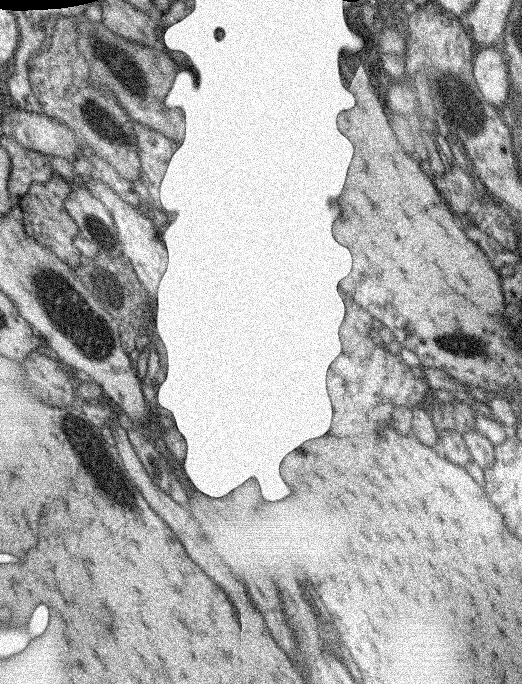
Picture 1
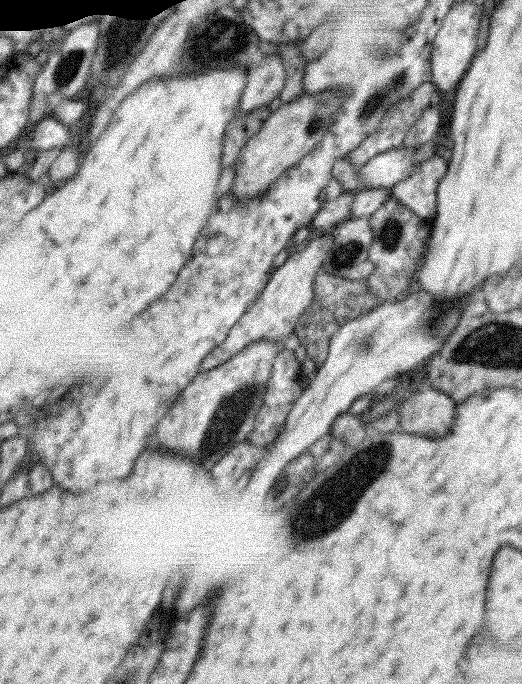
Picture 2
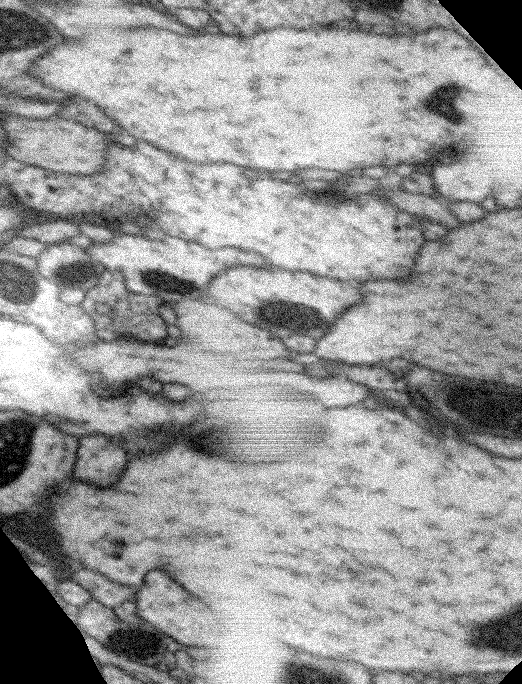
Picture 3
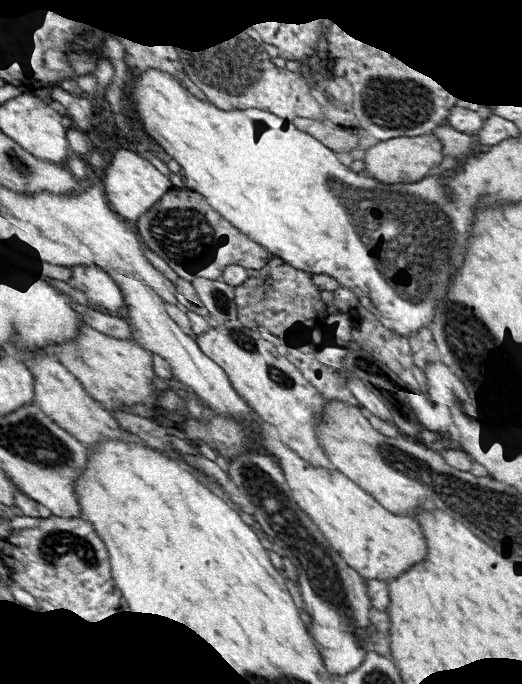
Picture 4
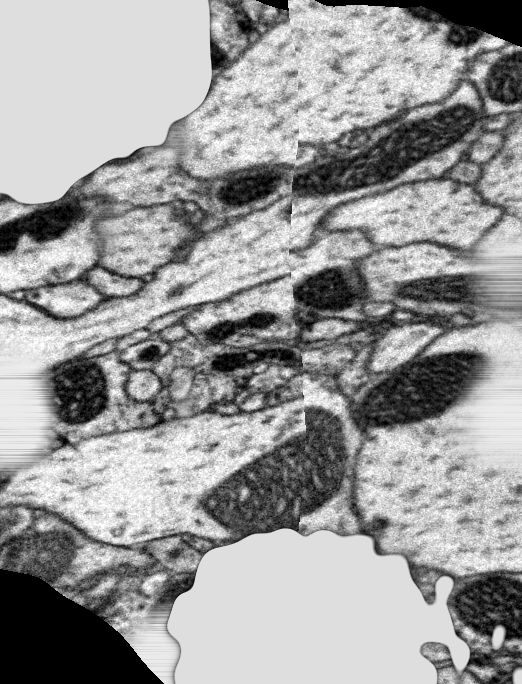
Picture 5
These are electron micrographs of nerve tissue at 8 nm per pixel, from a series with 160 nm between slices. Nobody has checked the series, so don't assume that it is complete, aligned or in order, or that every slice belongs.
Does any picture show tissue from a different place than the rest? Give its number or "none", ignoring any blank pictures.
none

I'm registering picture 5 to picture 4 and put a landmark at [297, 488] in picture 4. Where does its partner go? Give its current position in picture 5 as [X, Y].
[325, 216]

